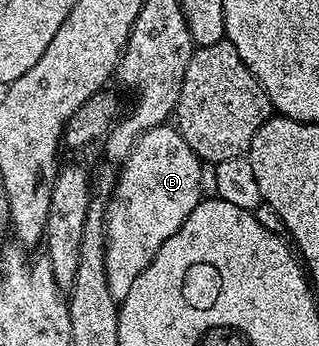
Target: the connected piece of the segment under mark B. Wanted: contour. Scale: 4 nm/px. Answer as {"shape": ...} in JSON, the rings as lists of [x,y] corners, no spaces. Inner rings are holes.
{"shape":[[[169,123],[148,130],[134,143],[134,150],[121,165],[116,176],[114,191],[106,205],[106,273],[108,286],[112,290],[112,298],[122,301],[136,278],[156,258],[160,246],[184,226],[188,214],[196,210],[198,201],[203,199],[201,192],[201,168],[203,161],[184,142],[177,127]]]}

